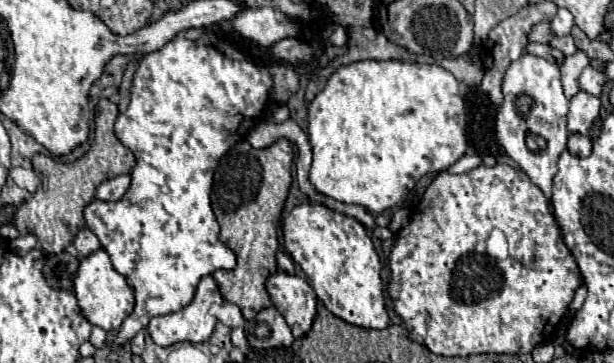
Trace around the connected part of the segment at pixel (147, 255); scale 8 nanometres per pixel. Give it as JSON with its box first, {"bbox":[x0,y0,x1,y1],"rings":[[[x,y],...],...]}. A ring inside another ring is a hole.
{"bbox":[85,33,273,345],"rings":[[[203,33],[203,37],[199,41],[189,41],[181,35],[175,35],[167,45],[163,45],[163,49],[157,49],[149,55],[145,55],[141,59],[141,65],[135,73],[135,79],[133,79],[133,87],[131,87],[131,103],[127,107],[125,113],[121,113],[115,121],[115,131],[117,131],[117,139],[133,151],[135,159],[137,159],[137,165],[131,173],[131,187],[129,191],[125,193],[125,197],[117,203],[107,203],[107,201],[99,201],[95,199],[91,205],[87,205],[85,209],[85,219],[87,219],[87,227],[99,237],[101,241],[101,247],[107,251],[107,255],[111,257],[111,263],[113,267],[127,277],[129,285],[135,289],[135,309],[133,313],[123,321],[121,329],[119,329],[119,335],[115,339],[117,345],[123,345],[127,343],[133,335],[137,335],[139,331],[143,331],[151,317],[157,317],[157,315],[167,315],[167,313],[173,313],[173,311],[179,311],[183,309],[185,305],[191,303],[193,295],[195,295],[195,289],[201,281],[203,275],[211,275],[213,271],[217,269],[235,269],[235,253],[223,245],[219,241],[219,225],[217,225],[217,219],[213,215],[213,209],[211,209],[211,187],[213,187],[213,171],[221,159],[221,155],[231,147],[235,145],[235,141],[247,137],[247,133],[251,131],[251,127],[263,119],[263,113],[267,109],[267,103],[269,103],[269,89],[273,87],[273,77],[267,73],[267,69],[263,69],[261,65],[249,61],[239,49],[235,49],[231,43],[225,43],[223,39],[219,39],[215,33]]]}

